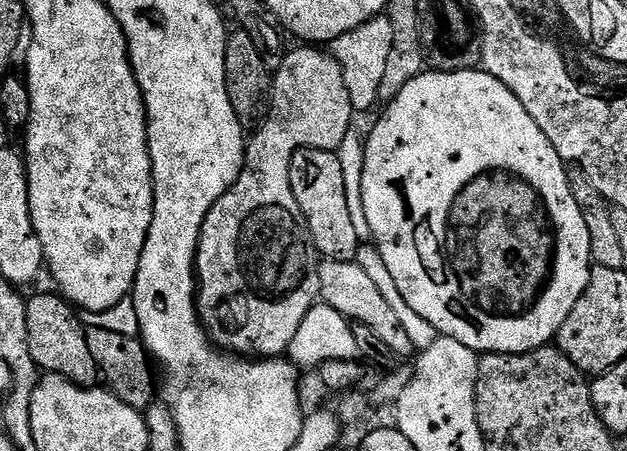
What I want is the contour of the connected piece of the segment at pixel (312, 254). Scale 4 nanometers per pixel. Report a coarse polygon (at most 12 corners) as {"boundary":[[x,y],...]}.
{"boundary":[[289,48],[268,118],[202,223],[196,308],[252,359],[320,301],[290,187],[353,128],[342,67]]}

